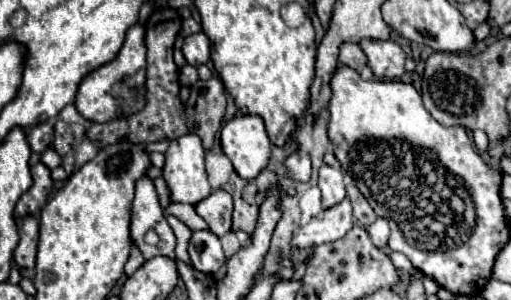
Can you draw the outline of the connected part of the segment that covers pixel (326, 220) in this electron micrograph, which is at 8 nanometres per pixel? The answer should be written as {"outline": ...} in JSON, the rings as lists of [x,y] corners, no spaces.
{"outline":[[[343,199],[341,203],[323,209],[317,217],[313,217],[307,225],[299,227],[299,231],[291,239],[293,249],[301,247],[317,247],[321,243],[337,241],[353,227],[353,213],[349,199]]]}

